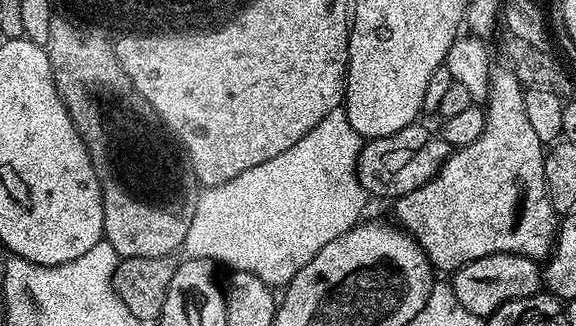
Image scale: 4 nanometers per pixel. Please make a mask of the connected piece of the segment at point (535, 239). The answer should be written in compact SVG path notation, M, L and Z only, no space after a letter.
M497 65L489 76L486 128L482 128L482 136L478 136L474 144L453 149L440 173L422 184L422 188L414 188L414 192L395 199L395 221L424 249L437 271L454 272L491 254L521 254L527 258L544 260L556 245L558 215L546 188L546 146L538 140L526 116L525 89L511 66Z

